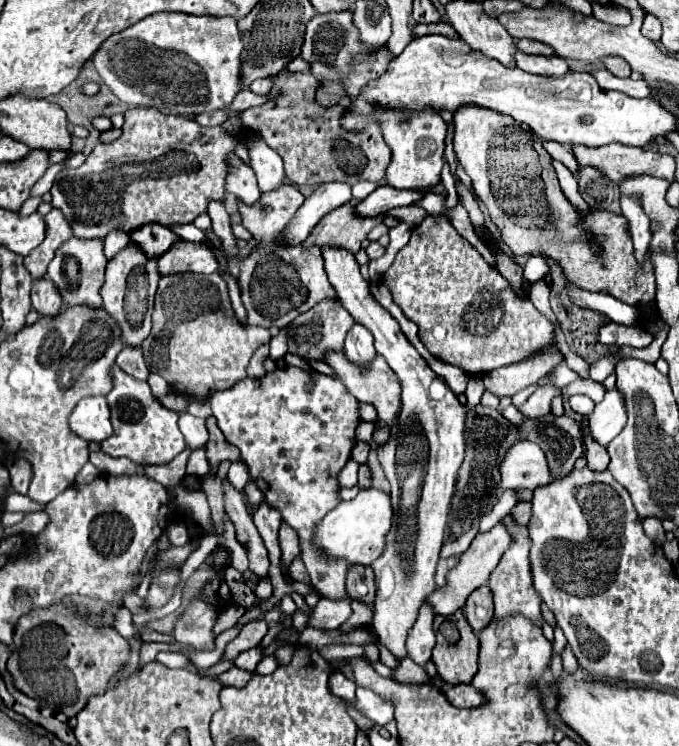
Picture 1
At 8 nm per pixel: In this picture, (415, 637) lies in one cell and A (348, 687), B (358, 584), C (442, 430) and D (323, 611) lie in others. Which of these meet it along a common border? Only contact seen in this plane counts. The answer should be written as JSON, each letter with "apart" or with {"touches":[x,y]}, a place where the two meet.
{"A":"apart","B":"apart","C":{"touches":[412,627]},"D":"apart"}

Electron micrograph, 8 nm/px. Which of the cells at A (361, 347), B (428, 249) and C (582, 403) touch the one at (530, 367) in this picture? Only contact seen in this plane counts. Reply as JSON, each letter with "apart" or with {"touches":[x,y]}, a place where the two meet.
{"A":"apart","B":{"touches":[517,362]},"C":"apart"}

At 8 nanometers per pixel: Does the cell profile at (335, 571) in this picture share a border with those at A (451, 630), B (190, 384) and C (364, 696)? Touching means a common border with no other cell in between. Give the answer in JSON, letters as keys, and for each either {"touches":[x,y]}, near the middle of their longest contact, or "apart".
{"A":"apart","B":{"touches":[226,389]},"C":"apart"}

